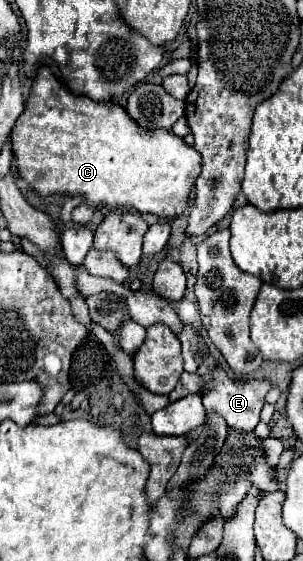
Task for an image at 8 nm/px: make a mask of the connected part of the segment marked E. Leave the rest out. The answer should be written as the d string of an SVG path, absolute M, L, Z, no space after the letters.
M214 367L212 369L212 387L202 393L202 405L206 411L212 411L216 415L220 415L230 429L236 431L254 431L254 427L260 421L260 409L264 407L264 395L270 391L270 383L268 381L232 381L228 377L228 373L222 367Z

